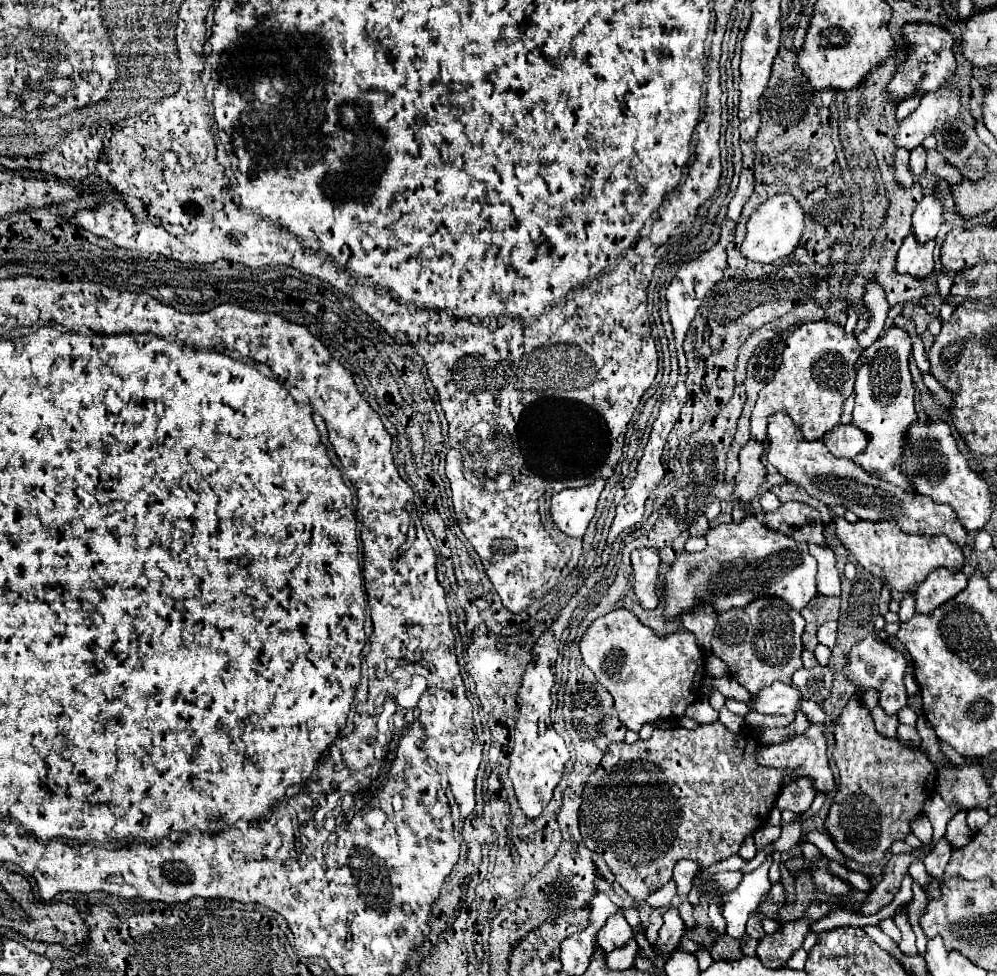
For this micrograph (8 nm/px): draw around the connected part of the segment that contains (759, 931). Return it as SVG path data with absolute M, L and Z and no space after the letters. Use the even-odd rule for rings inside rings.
M759 912L749 914L749 922L747 922L747 934L749 934L751 938L755 938L755 940L765 938L765 930L763 930L763 926L761 926L761 916L759 916Z

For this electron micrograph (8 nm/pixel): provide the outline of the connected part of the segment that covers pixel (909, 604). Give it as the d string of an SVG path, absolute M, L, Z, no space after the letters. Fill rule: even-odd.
M907 592L905 598L901 600L899 618L901 618L901 622L907 622L907 620L911 620L913 614L915 614L915 592Z

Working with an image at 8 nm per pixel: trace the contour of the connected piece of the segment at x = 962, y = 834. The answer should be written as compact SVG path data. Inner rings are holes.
M957 812L957 814L953 816L953 820L947 824L947 834L945 834L945 838L947 838L949 844L955 848L955 846L965 846L971 836L973 836L973 832L969 830L969 826L967 826L967 822L965 822L965 814L963 814L963 812Z

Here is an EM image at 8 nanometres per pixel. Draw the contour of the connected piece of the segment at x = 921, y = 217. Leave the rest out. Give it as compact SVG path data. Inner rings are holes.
M935 188L931 194L923 196L917 210L913 212L913 232L917 234L917 240L919 242L933 240L939 232L941 222L943 222L943 196L939 188Z

